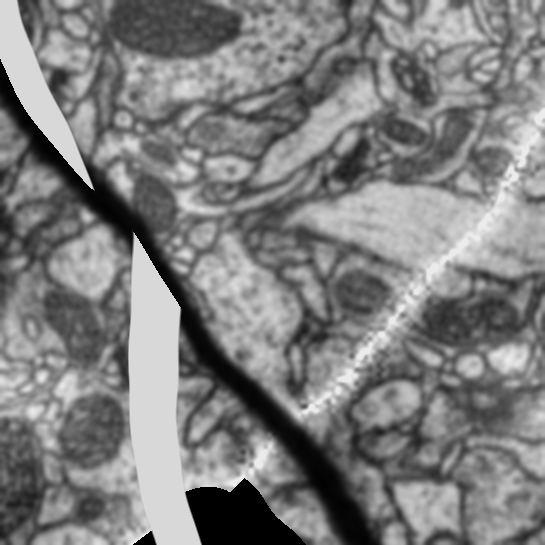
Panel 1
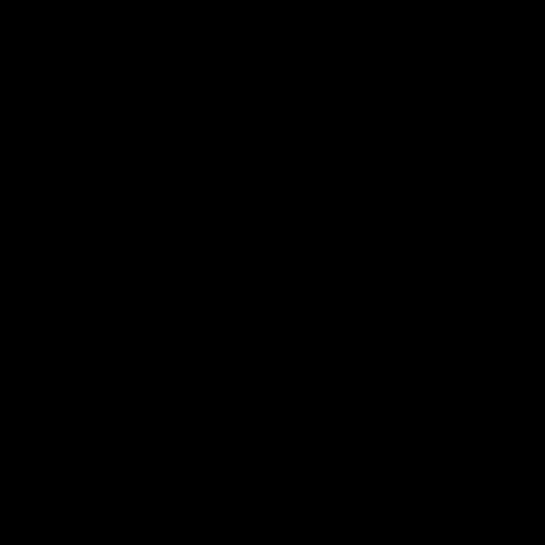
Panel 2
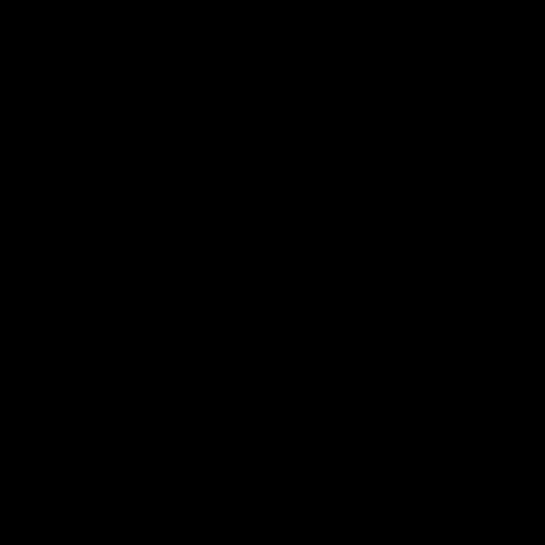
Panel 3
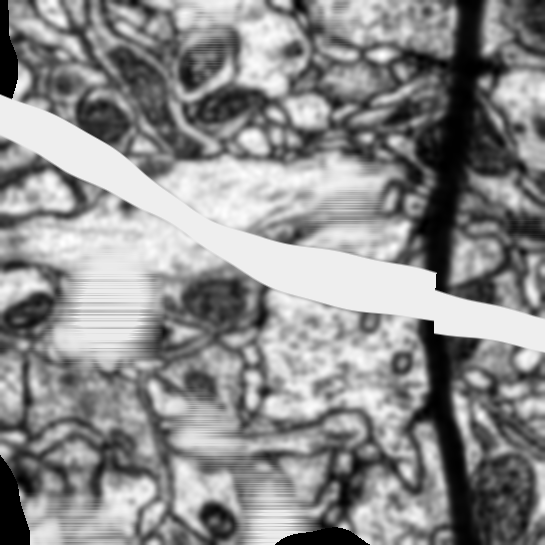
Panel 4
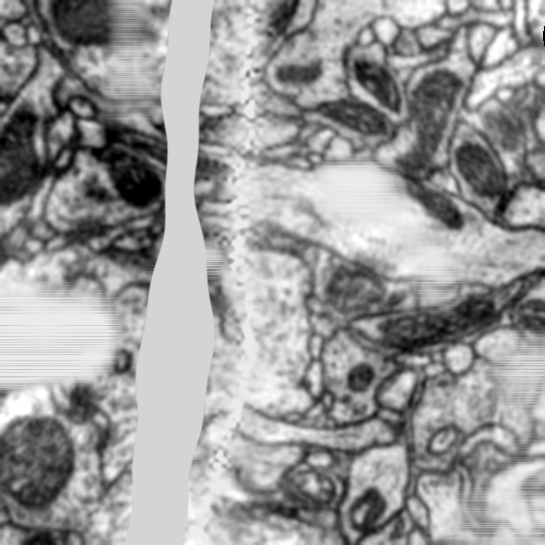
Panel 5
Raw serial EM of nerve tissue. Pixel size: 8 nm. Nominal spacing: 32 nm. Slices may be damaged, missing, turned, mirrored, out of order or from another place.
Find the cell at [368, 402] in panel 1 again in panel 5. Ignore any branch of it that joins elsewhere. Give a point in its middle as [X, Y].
[395, 394]

